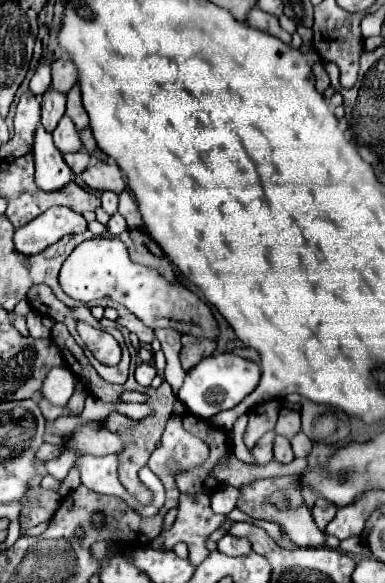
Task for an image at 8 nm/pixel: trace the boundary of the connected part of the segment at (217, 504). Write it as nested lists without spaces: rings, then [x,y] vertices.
[[[225,487],[225,489],[219,489],[211,495],[211,509],[213,513],[221,513],[221,515],[227,515],[235,509],[235,503],[237,503],[237,489],[235,487]]]

